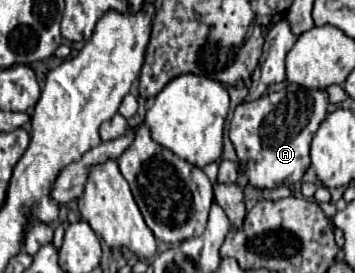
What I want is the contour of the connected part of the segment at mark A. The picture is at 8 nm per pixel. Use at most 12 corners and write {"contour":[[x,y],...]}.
{"contour":[[326,90],[240,102],[230,140],[260,190],[300,182]]}

